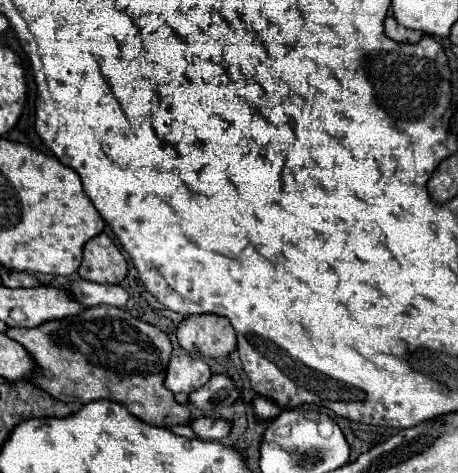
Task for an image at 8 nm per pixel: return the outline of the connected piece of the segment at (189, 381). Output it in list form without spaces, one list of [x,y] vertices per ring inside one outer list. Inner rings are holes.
[[[190,354],[174,356],[166,368],[164,386],[170,392],[194,392],[210,380],[210,368],[202,358],[194,358]]]

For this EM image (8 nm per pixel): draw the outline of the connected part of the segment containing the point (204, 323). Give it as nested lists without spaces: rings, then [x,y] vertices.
[[[188,316],[180,322],[176,338],[186,352],[202,354],[208,358],[230,356],[236,350],[234,328],[224,316]]]

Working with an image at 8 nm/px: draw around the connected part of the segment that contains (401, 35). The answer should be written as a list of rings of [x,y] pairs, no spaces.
[[[392,12],[388,14],[388,18],[386,18],[386,36],[388,38],[392,38],[392,40],[396,40],[396,42],[408,42],[408,44],[416,44],[424,34],[422,32],[418,32],[418,30],[410,30],[410,28],[406,28],[406,26],[400,26],[396,20],[394,20],[394,16],[392,16]]]

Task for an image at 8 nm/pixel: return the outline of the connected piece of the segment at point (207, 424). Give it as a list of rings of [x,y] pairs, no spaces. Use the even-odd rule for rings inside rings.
[[[202,416],[202,418],[196,418],[190,428],[194,430],[194,434],[200,438],[200,440],[222,440],[230,434],[230,424],[224,422],[224,420],[216,420],[216,418],[208,418],[208,416]]]

